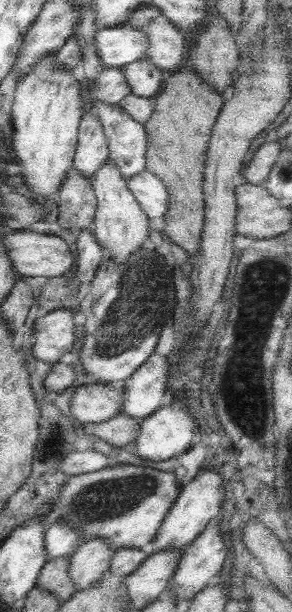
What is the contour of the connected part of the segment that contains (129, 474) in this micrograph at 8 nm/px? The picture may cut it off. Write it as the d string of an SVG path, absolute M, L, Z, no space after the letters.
M114 463L108 468L96 470L66 478L66 483L59 486L55 494L50 511L56 515L68 528L79 532L81 539L87 541L92 538L103 538L114 552L109 560L108 572L114 576L126 577L146 558L140 547L148 544L155 537L164 516L171 510L171 506L179 493L180 485L174 474L160 472L140 466Z

